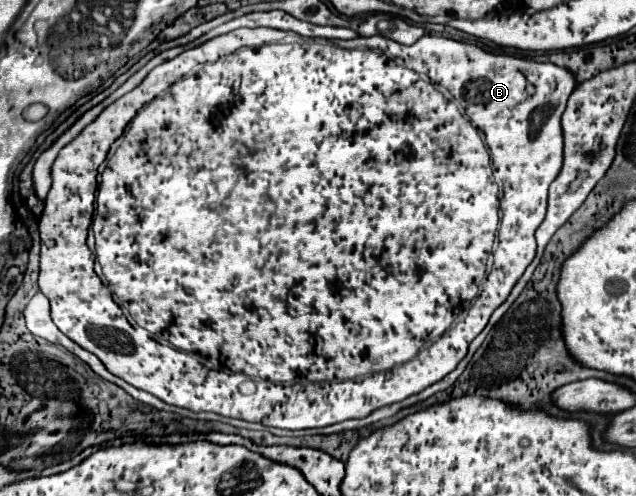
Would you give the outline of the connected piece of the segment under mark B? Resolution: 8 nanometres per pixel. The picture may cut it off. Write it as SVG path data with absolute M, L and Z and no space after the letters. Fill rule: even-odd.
M256 27L236 29L226 35L218 35L198 47L186 49L172 61L158 65L136 89L108 105L96 121L92 121L70 145L58 153L52 165L52 187L40 217L38 277L40 292L50 299L52 321L72 341L92 351L110 373L122 377L142 391L156 395L168 405L184 407L196 413L212 411L224 417L262 423L266 427L309 429L334 425L346 419L362 419L378 407L416 395L456 369L456 365L466 357L472 339L478 337L480 331L488 325L490 315L506 301L512 287L534 259L534 231L546 215L548 187L562 169L564 137L560 117L576 85L578 83L574 73L554 63L538 63L502 52L490 53L476 45L434 35L424 35L408 47L386 37L332 41L302 35L298 37L292 31ZM120 135L120 145L102 171L96 199L96 217L92 223L96 237L96 259L108 281L106 287L94 273L94 257L86 245L86 237L94 212L98 165L106 159L110 145ZM494 181L502 189L500 201L496 201L501 220L494 267L486 277L486 261L492 253L494 231L498 227L496 223L486 223L486 219L494 219L486 209L486 201L492 197L492 189L498 187ZM244 383L252 383L254 389L244 391Z

